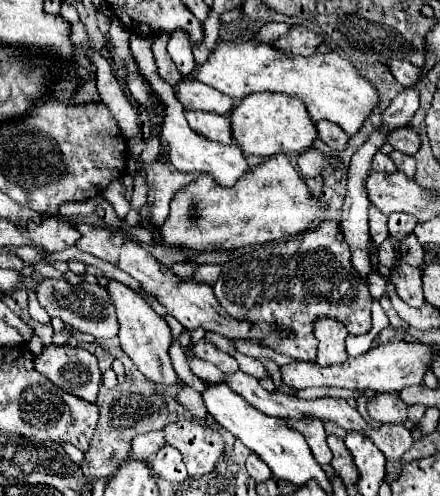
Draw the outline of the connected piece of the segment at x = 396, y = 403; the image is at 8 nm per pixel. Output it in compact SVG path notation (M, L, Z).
M397 392L391 394L375 394L369 404L367 410L371 414L373 420L381 422L381 424L401 424L407 418L407 404L399 398Z

